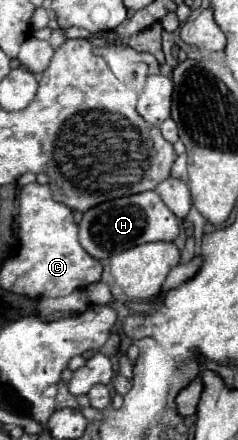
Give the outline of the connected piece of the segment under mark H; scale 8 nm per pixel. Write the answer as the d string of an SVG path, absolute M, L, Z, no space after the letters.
M152 190L102 202L86 210L80 220L80 244L92 258L98 258L98 260L110 258L138 244L158 242L158 240L176 240L178 232L180 232L178 218L174 216L170 208L166 208L160 196Z

